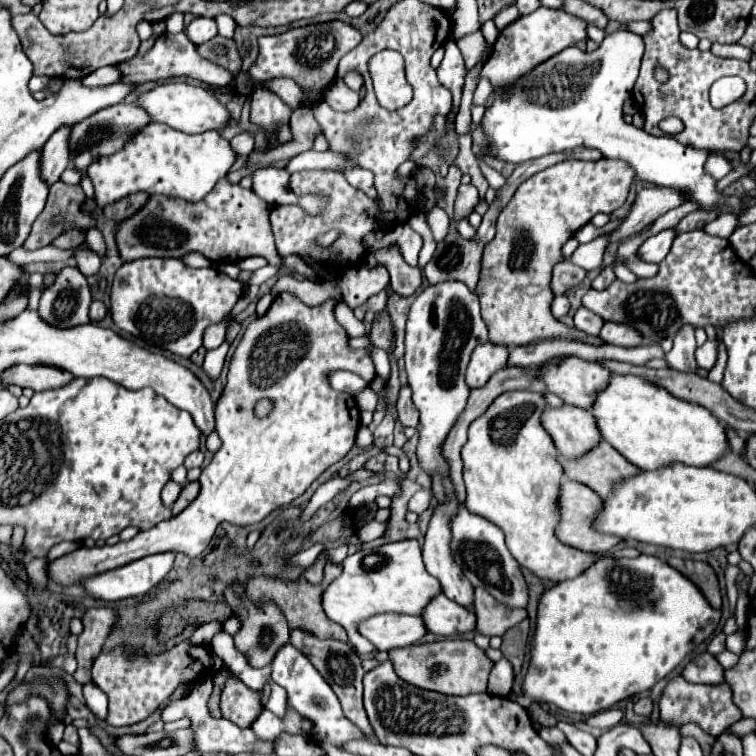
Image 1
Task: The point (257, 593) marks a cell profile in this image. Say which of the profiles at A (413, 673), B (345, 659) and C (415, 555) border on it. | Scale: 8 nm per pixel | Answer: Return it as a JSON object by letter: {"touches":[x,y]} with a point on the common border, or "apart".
{"A":"apart","B":{"touches":[318,635]},"C":{"touches":[323,608]}}

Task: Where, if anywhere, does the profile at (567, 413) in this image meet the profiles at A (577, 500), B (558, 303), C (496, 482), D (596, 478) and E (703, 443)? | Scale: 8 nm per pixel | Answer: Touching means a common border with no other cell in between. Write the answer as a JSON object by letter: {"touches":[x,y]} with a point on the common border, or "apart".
{"A":"apart","B":"apart","C":{"touches":[547,431]},"D":{"touches":[582,455]},"E":{"touches":[597,423]}}

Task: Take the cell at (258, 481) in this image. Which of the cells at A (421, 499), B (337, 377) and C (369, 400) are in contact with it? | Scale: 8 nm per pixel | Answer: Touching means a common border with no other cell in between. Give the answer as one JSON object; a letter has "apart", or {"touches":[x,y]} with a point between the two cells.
{"A":"apart","B":{"touches":[346,370]},"C":{"touches":[357,404]}}

